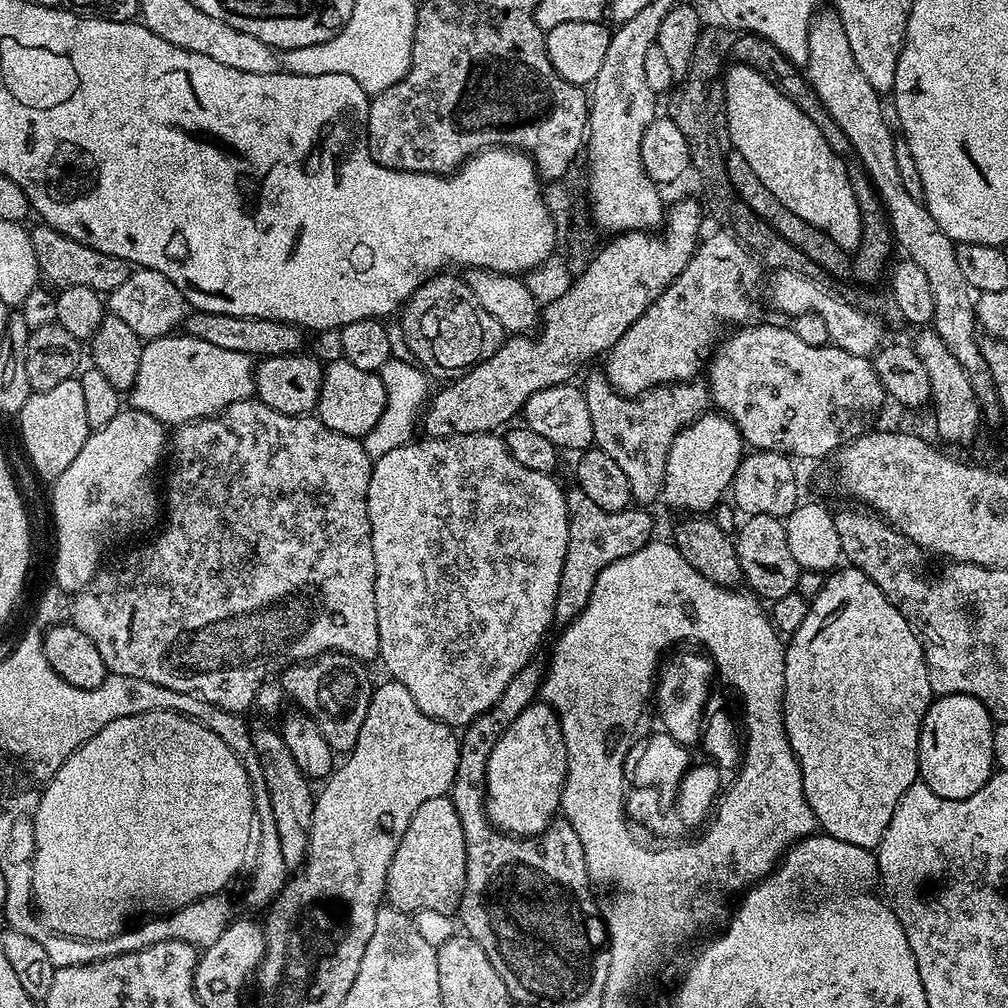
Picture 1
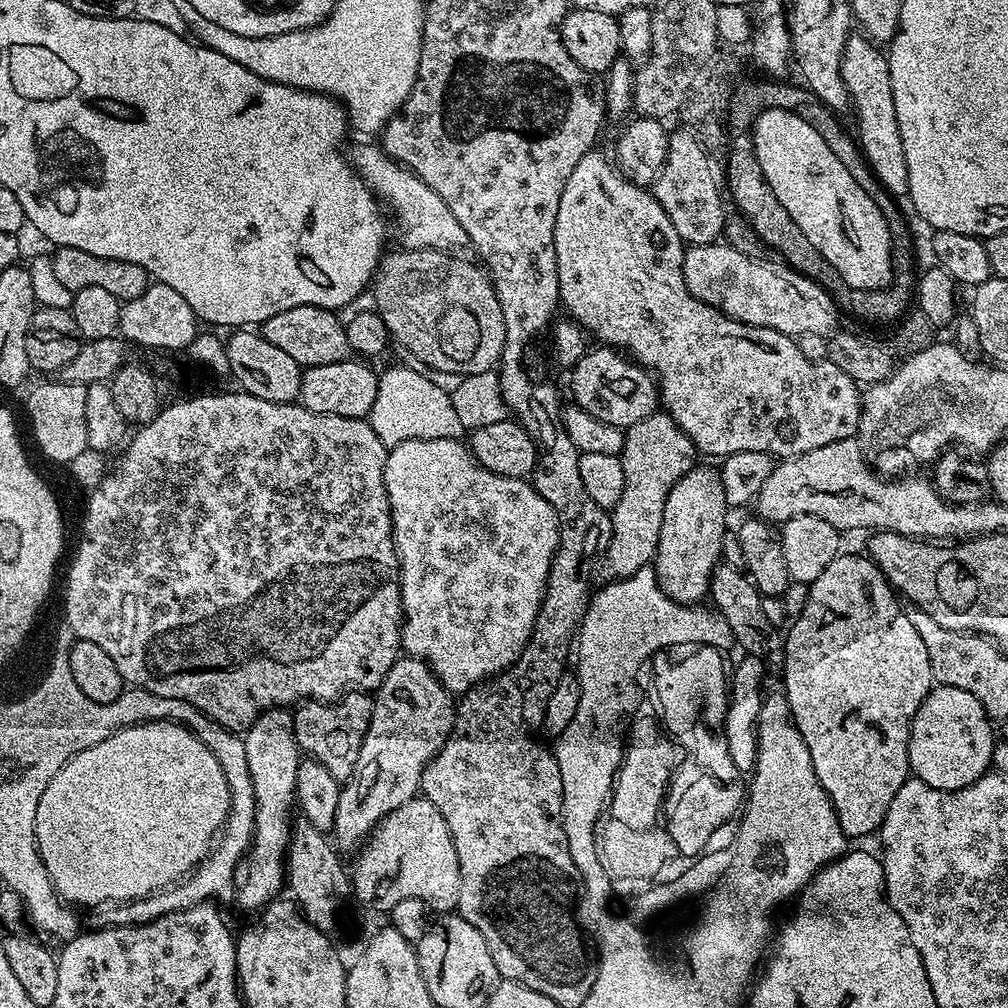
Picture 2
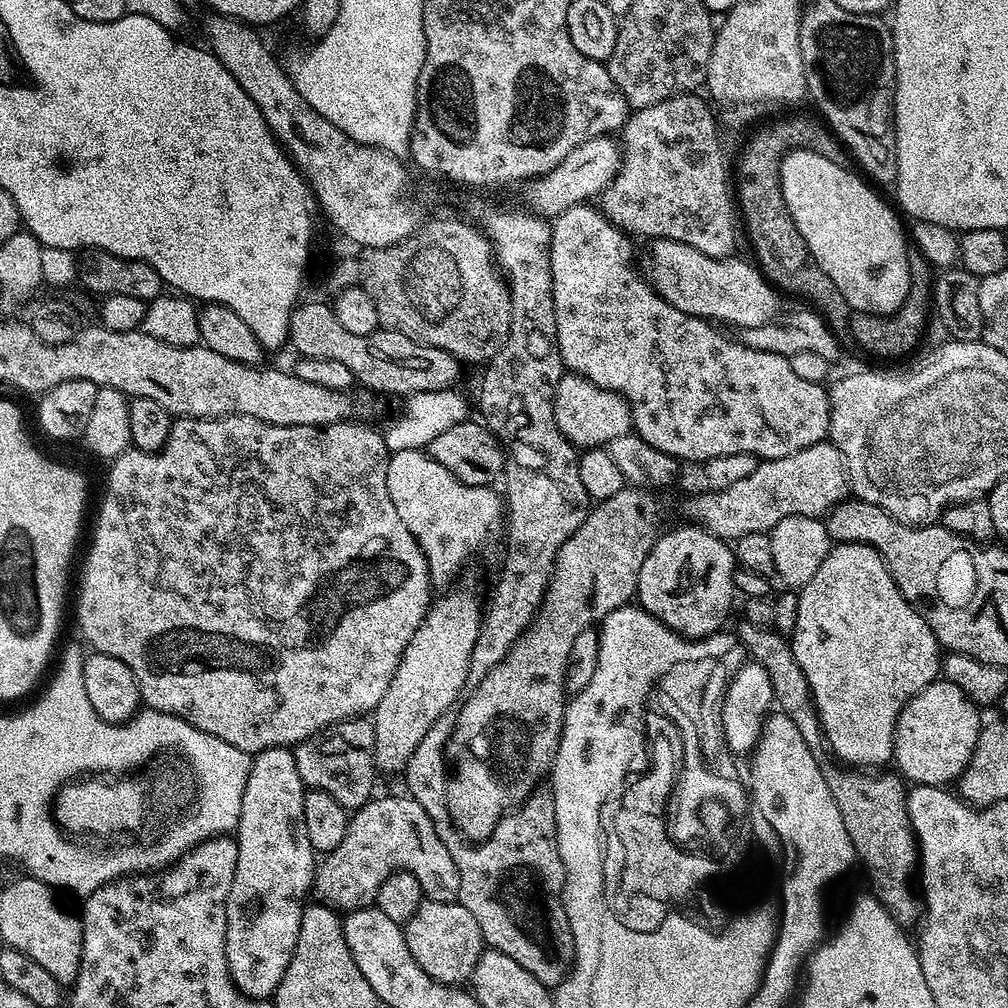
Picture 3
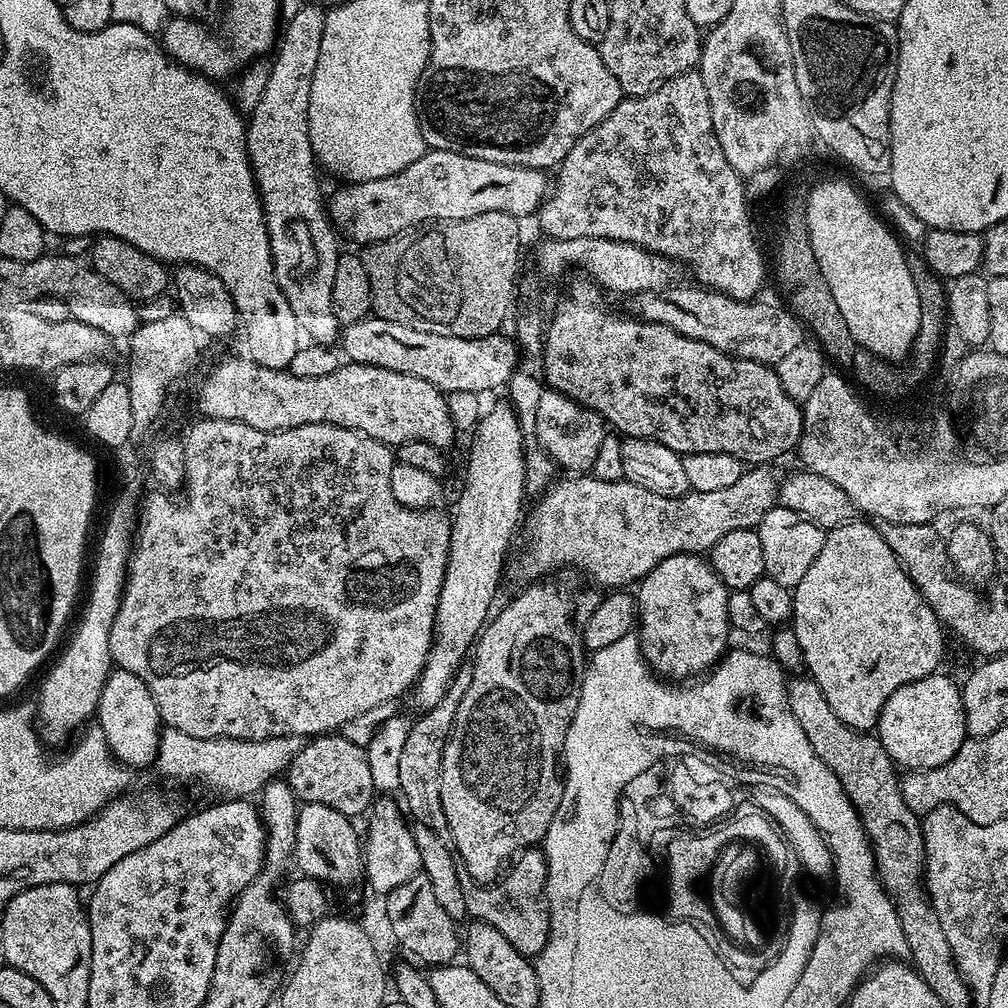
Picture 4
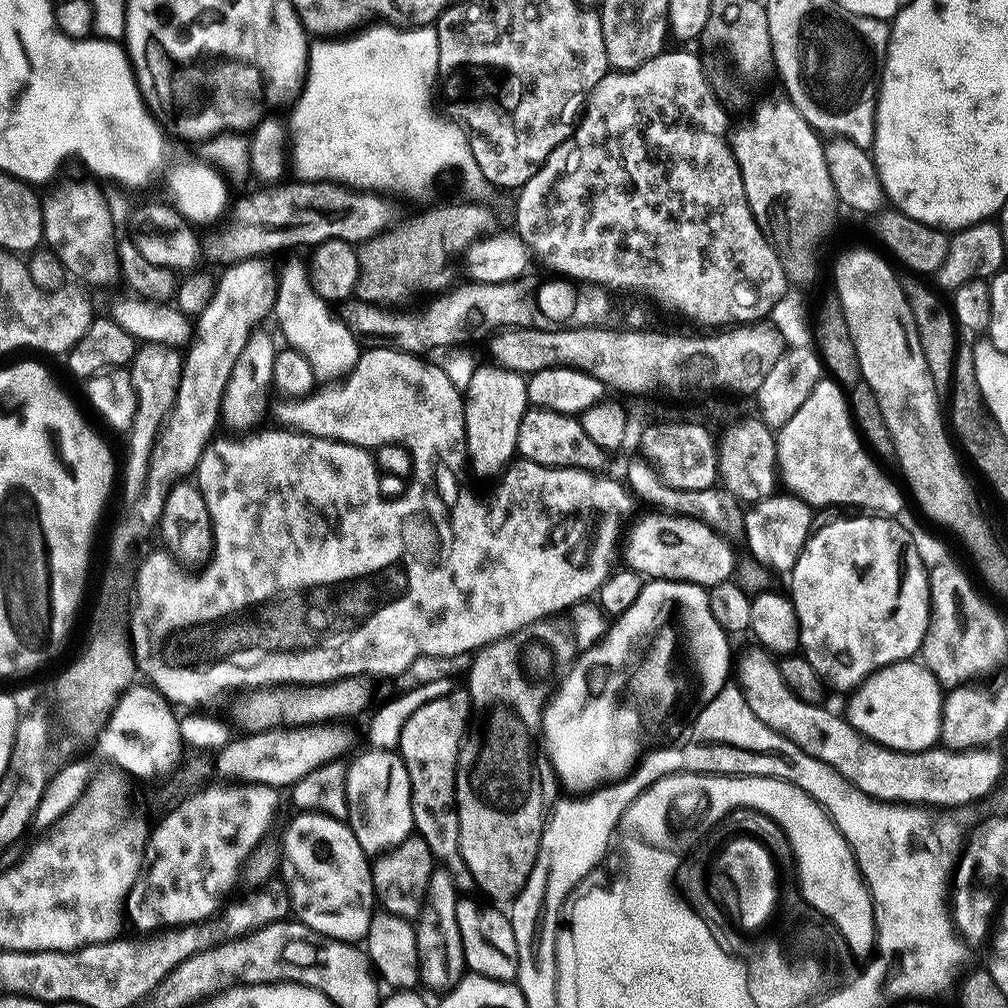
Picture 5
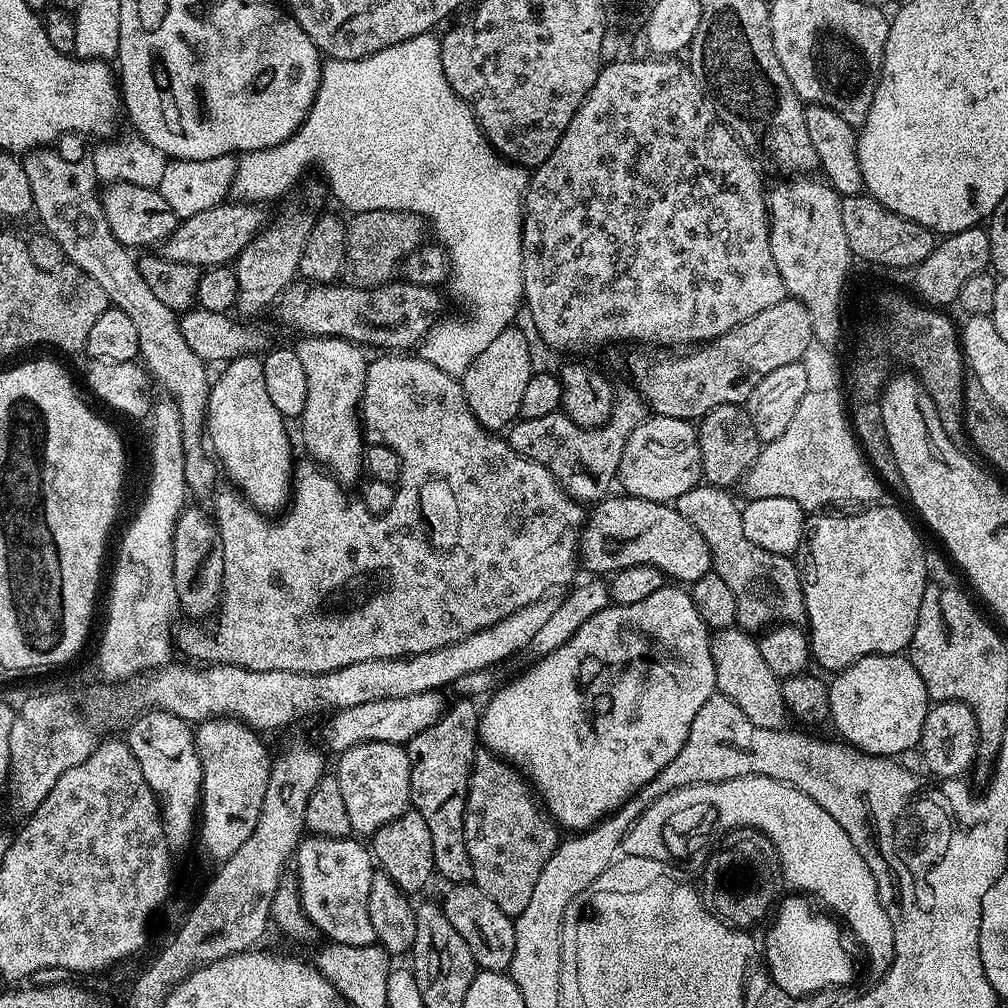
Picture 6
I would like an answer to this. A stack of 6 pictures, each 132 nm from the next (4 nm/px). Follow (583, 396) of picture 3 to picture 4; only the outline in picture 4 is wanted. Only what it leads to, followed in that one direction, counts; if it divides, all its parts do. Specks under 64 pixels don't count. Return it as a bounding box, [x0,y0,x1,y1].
[534,390,606,474]

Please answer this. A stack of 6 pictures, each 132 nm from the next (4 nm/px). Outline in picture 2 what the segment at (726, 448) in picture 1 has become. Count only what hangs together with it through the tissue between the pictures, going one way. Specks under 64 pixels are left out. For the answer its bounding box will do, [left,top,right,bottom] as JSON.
[656,466,730,606]

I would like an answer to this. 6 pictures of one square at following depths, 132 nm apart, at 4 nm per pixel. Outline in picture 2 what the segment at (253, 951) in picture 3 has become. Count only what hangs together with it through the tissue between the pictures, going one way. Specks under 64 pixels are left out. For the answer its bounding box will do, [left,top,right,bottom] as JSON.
[234,708,302,913]

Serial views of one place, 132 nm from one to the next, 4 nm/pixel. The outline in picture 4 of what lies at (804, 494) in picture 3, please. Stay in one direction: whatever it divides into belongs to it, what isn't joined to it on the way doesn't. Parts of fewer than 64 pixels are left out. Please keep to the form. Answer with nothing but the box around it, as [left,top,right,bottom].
[522,466,782,590]

